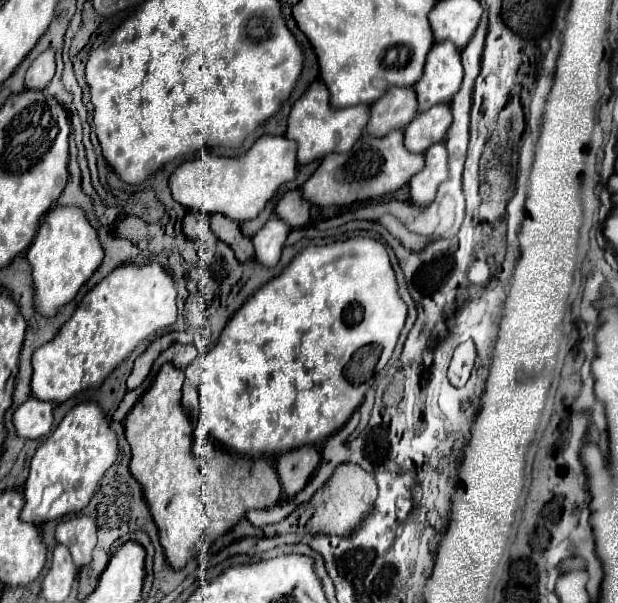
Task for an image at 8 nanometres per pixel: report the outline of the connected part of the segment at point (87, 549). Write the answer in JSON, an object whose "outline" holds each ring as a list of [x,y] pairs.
{"outline":[[[79,514],[69,520],[59,522],[55,538],[57,538],[57,542],[61,542],[69,548],[77,568],[87,566],[91,562],[91,554],[97,544],[97,528],[89,516]]]}

